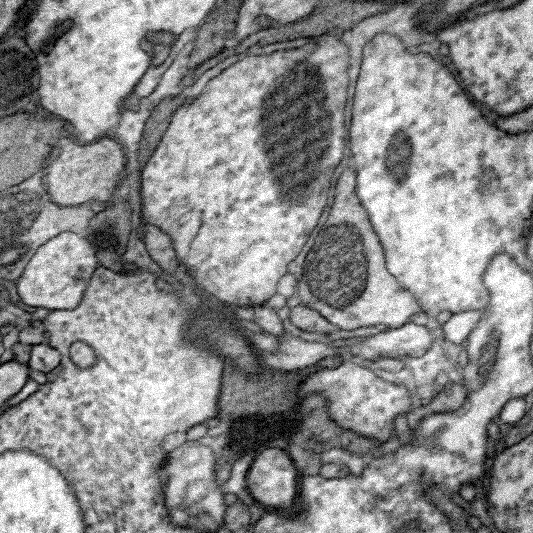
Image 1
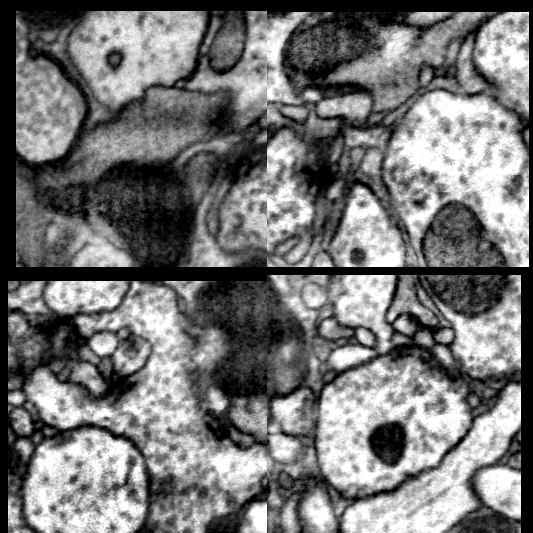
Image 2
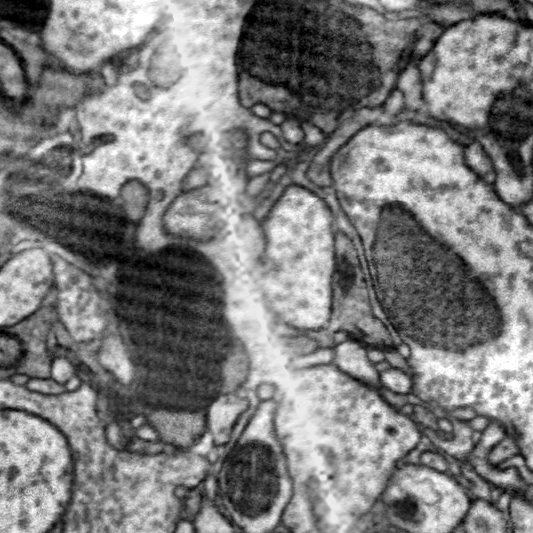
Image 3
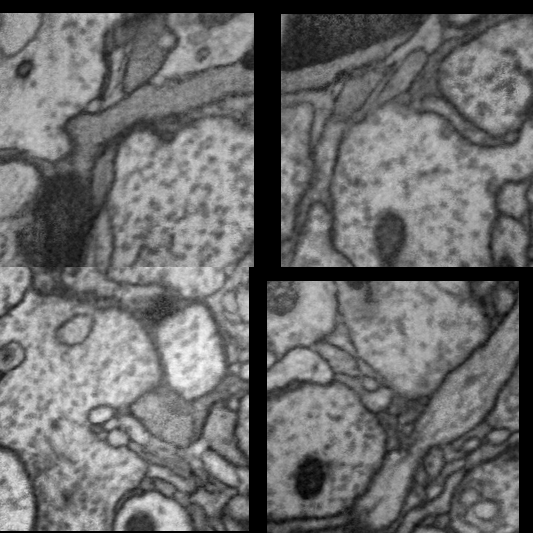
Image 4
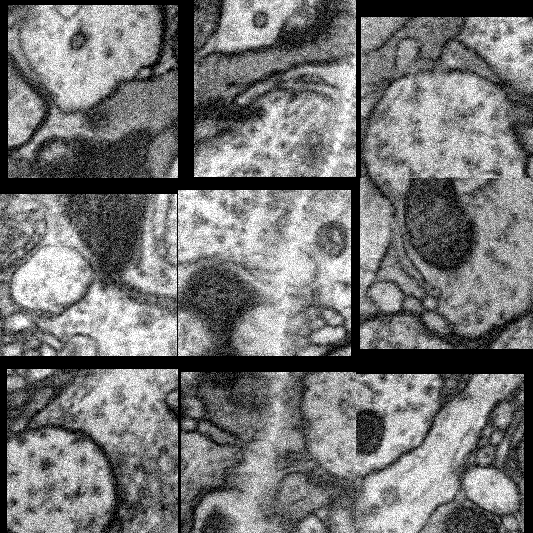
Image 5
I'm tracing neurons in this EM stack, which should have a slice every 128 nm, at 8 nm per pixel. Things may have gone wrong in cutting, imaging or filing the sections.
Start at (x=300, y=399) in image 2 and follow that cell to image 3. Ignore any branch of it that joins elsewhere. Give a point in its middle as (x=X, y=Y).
(x=224, y=411)

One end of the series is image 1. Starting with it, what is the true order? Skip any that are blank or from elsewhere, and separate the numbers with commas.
1, 4, 5, 2, 3

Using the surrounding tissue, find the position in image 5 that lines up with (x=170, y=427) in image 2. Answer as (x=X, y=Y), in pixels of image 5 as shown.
(x=133, y=422)

